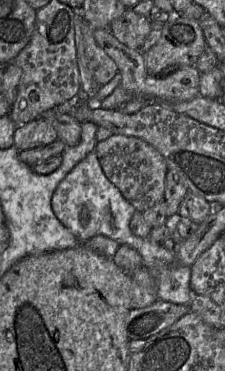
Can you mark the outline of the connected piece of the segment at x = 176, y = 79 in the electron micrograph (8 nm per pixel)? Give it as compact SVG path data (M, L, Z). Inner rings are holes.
M109 28L94 30L97 44L114 60L121 75L120 87L135 93L136 97L145 97L163 103L190 101L199 95L201 73L196 66L180 68L169 75L159 78L148 73L145 56L140 50L133 50L122 44Z

